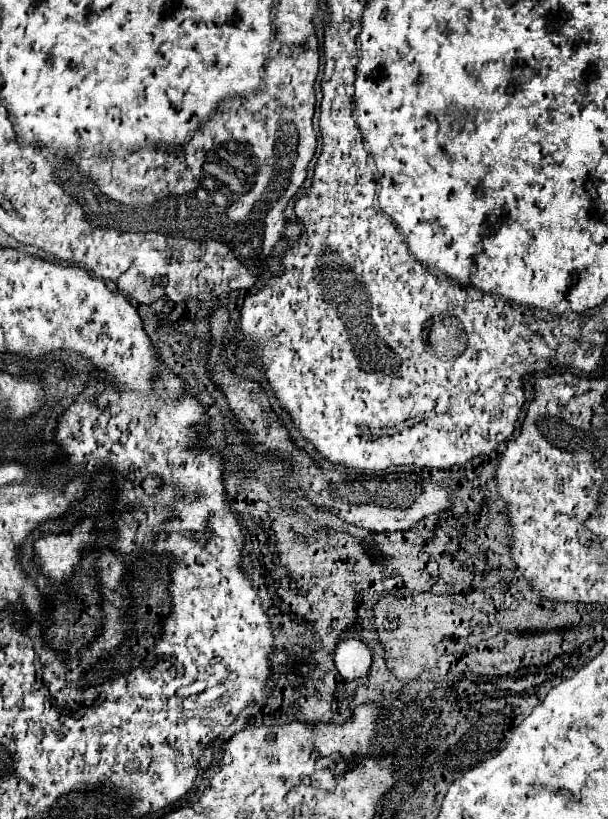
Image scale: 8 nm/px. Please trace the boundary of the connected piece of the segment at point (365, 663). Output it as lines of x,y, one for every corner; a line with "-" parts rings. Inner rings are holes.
357,639
339,641
339,645
335,649
335,665
341,675
365,677
371,667
369,647

